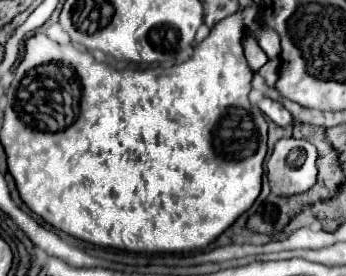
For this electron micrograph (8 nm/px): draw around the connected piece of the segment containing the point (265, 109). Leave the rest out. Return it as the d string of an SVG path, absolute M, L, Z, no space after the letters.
M263 96L261 100L259 100L259 110L263 112L263 114L267 114L277 126L289 126L291 124L291 114L289 114L289 110L285 110L279 102L275 102L275 100L271 100L271 98L267 98L267 96Z

